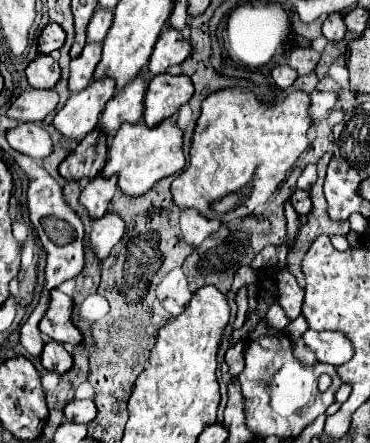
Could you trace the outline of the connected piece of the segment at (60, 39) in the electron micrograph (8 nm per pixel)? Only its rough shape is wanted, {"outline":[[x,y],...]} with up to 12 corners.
{"outline":[[47,24],[39,36],[39,52],[51,54],[65,42],[59,24]]}

